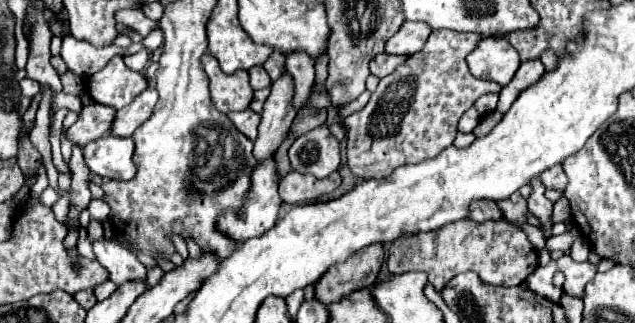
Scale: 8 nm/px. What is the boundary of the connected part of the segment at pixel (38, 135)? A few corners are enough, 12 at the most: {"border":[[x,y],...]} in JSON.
{"border":[[50,90],[44,92],[30,142],[44,160],[49,186],[61,196],[50,156]]}

